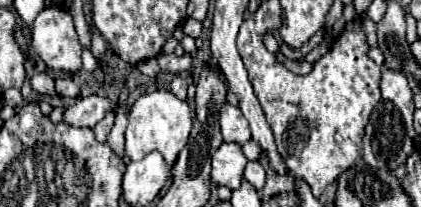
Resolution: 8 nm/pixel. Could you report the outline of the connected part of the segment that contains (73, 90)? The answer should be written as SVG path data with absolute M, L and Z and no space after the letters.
M71 76L57 78L55 88L57 88L59 96L63 96L63 98L77 98L79 96L79 86L75 84L75 80Z

